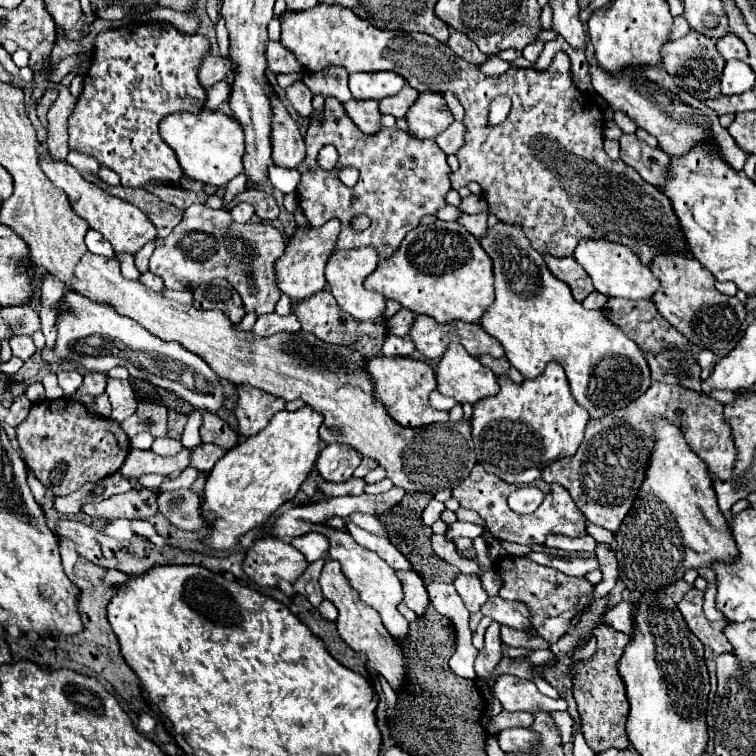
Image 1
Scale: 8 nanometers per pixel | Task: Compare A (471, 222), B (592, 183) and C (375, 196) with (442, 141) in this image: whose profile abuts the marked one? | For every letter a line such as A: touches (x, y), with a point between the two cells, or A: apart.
A: apart
B: touches (464, 136)
C: touches (439, 147)

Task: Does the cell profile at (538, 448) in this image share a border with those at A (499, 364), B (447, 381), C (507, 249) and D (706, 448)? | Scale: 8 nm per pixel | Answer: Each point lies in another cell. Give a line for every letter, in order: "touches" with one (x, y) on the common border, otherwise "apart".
A: touches (511, 380)
B: touches (491, 395)
C: touches (568, 383)
D: touches (568, 456)

